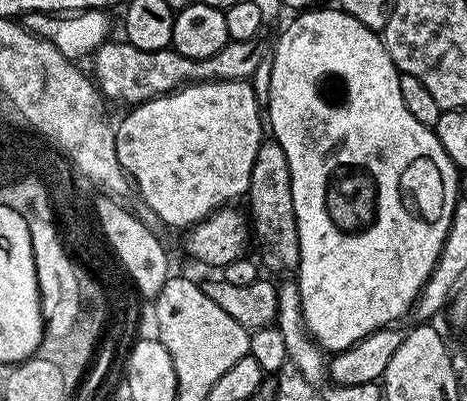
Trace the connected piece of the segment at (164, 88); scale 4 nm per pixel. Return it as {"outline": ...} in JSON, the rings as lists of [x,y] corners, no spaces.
{"outline":[[[261,37],[228,41],[224,48],[220,48],[220,52],[212,52],[212,56],[203,58],[184,56],[172,48],[145,50],[125,40],[114,41],[107,40],[94,51],[92,78],[103,99],[110,101],[111,98],[114,102],[129,104],[146,102],[160,94],[170,94],[192,82],[245,82],[253,79],[253,74],[262,66],[262,57],[268,54],[268,46],[262,43]]]}

